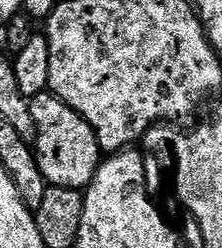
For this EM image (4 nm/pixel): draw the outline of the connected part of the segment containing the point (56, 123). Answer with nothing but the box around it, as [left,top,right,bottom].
[29,92,103,191]

